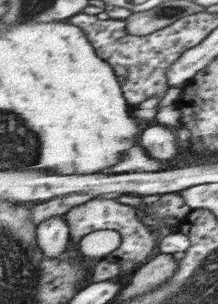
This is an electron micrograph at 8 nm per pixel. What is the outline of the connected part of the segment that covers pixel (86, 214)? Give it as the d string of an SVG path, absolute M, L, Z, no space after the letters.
M95 198L83 205L74 207L69 210L69 213L63 215L63 217L69 222L71 226L71 250L77 251L79 257L84 261L85 265L91 265L90 268L93 269L95 265L101 258L88 257L79 251L79 243L88 233L93 233L94 231L112 229L117 230L122 235L122 244L119 249L116 249L113 253L110 253L108 257L104 259L111 263L123 263L125 259L133 260L133 264L141 265L145 264L145 261L151 257L153 249L157 247L157 239L153 237L153 231L145 227L145 222L142 220L141 212L139 206L126 205L119 203L116 198L113 199L99 199Z

